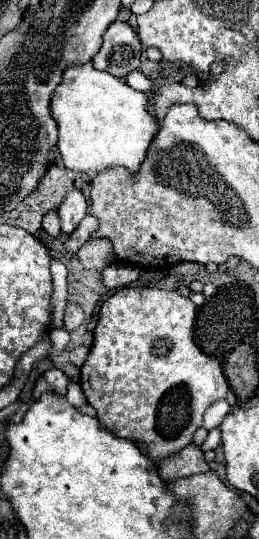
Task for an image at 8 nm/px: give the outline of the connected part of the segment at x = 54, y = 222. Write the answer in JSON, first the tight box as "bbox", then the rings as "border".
{"bbox":[42,210,60,236],"border":[[[56,210],[46,212],[46,216],[44,216],[44,220],[42,220],[42,228],[44,228],[50,236],[58,236],[58,234],[60,234],[60,218],[58,218],[58,212],[56,212]]]}

